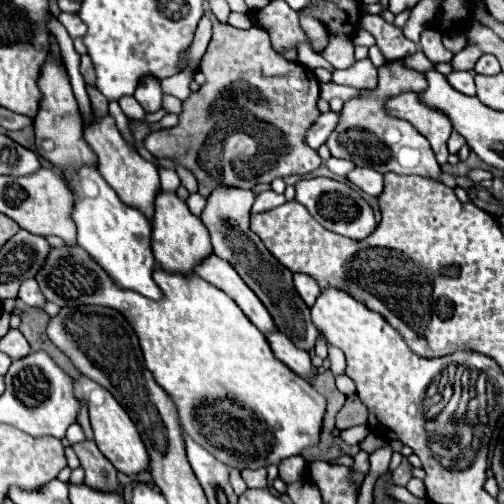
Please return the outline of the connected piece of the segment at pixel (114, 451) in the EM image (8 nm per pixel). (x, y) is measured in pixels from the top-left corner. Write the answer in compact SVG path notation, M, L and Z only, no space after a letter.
M81 376L79 380L75 380L75 398L87 402L95 442L101 454L117 468L117 472L127 476L137 476L145 472L149 468L149 452L139 436L139 430L135 428L133 420L127 416L127 412L121 408L121 404L103 386L89 380L87 376Z

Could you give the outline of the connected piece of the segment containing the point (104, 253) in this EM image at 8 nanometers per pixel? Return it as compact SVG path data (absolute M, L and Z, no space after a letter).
M83 166L79 174L71 176L75 194L73 220L77 224L77 244L109 274L109 278L125 290L135 290L151 300L161 300L163 292L153 280L155 256L151 250L151 224L135 208L123 204L109 188L97 168Z

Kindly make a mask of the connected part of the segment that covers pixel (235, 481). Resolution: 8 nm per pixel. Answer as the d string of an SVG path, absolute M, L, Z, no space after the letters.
M231 468L231 486L233 486L233 490L235 490L237 496L241 496L247 490L247 484L241 478L241 472L237 468Z

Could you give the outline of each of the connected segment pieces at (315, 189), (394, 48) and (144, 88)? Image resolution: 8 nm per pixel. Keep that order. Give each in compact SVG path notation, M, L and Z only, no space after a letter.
M319 176L319 178L303 178L303 180L299 180L295 184L295 190L297 190L295 200L299 204L303 204L311 212L311 216L331 232L337 232L337 234L347 236L351 240L363 240L377 226L373 206L349 182L337 182L337 180L323 178L323 176Z
M365 14L361 18L361 28L375 36L377 46L387 60L399 60L417 52L417 44L407 40L401 28L387 24L379 14Z
M145 76L133 96L147 112L155 112L161 108L161 84L153 76Z

